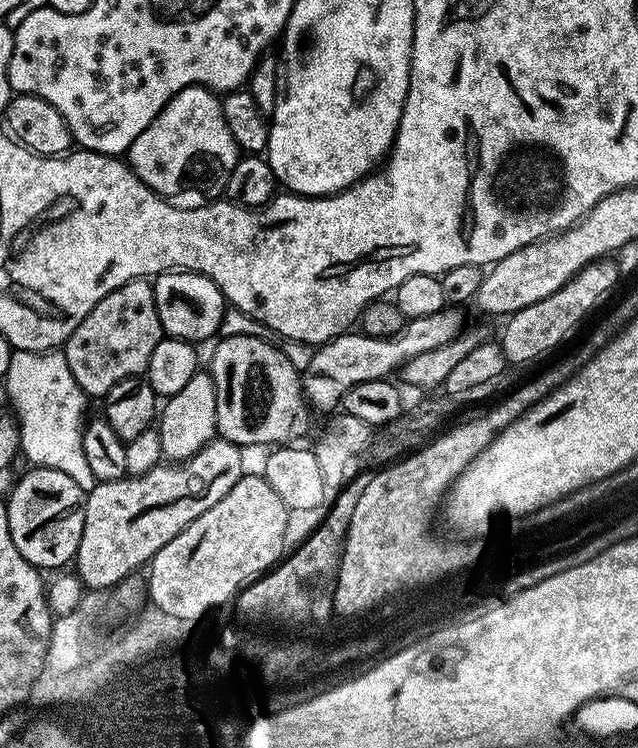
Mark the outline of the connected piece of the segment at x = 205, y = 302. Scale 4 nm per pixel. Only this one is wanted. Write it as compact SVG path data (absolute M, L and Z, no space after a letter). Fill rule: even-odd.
M183 270L161 272L155 277L152 289L158 306L161 329L169 337L189 342L208 339L211 341L219 333L226 311L226 301L220 293L220 287L208 276L202 275L201 272Z

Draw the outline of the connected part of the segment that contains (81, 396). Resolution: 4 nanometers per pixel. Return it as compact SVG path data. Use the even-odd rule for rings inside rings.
M15 349L10 358L10 367L2 378L6 392L14 411L17 424L20 425L20 449L31 465L35 467L61 470L70 476L85 494L96 487L98 481L90 466L87 465L86 456L82 451L82 432L86 423L86 403L88 397L70 371L63 349L48 349L44 352L22 351Z

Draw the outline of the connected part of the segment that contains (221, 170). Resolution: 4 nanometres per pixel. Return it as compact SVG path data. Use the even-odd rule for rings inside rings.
M193 86L183 88L166 107L157 114L154 122L134 138L128 147L126 163L133 174L150 190L165 198L176 198L179 192L188 192L191 188L216 188L227 181L234 170L238 159L238 149L230 134L230 126L226 126L226 118L222 114L221 97L211 88Z

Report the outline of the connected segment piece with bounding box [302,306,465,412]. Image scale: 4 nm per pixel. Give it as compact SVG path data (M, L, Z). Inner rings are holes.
M445 306L440 312L408 320L403 328L386 338L374 338L365 336L359 330L349 330L343 336L336 336L319 345L313 351L310 366L302 376L305 401L315 411L317 408L320 412L328 412L332 407L336 408L345 393L359 383L391 377L391 372L395 368L397 371L410 358L418 358L418 354L426 354L426 350L438 350L438 346L454 342L454 338L465 327L463 318L456 312L459 311L455 307Z

